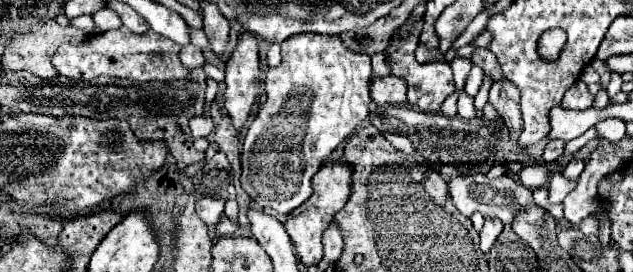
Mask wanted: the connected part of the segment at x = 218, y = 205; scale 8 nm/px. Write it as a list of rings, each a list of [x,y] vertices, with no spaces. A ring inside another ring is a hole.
[[[204,197],[196,203],[196,213],[198,217],[210,227],[214,229],[224,213],[224,201],[218,201],[218,199],[212,199],[212,197]]]

